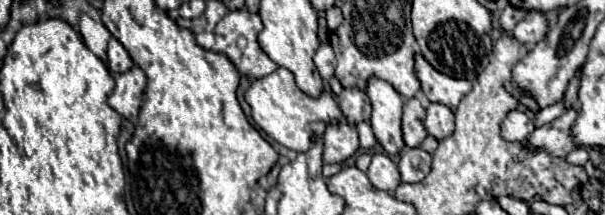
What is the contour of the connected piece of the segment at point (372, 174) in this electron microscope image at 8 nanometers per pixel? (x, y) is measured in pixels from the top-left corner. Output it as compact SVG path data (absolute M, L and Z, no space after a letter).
M383 153L373 155L373 161L367 169L367 177L377 189L387 191L387 193L393 193L395 187L399 187L399 183L401 183L397 165L393 163L391 157L387 157Z

